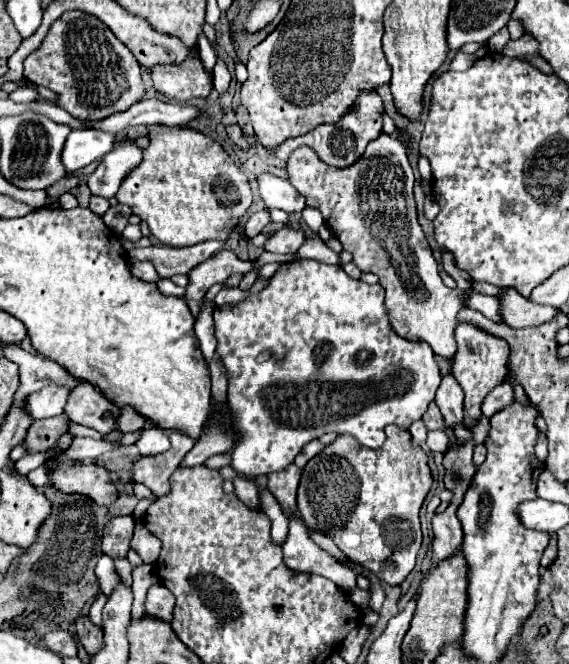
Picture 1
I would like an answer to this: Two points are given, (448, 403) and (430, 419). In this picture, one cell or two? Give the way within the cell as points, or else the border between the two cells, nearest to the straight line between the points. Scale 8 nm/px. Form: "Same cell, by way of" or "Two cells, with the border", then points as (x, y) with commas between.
Two cells, with the border (435, 401), (442, 413), (442, 418), (444, 418), (444, 424), (450, 430), (455, 431)

